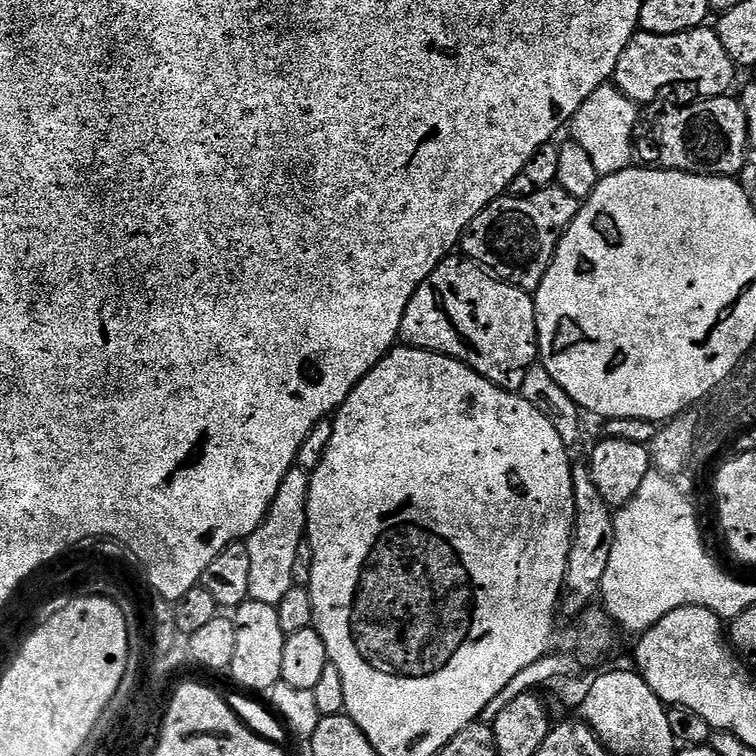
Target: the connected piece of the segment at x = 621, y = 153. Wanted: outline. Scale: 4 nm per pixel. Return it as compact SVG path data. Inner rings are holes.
M612 82L594 90L594 94L590 94L590 98L586 98L582 106L578 106L574 118L570 121L570 136L578 142L578 146L582 146L582 150L586 150L586 154L590 154L594 161L594 170L598 170L601 178L633 167L632 135L641 115L641 109L637 104L626 98L626 94L622 94Z

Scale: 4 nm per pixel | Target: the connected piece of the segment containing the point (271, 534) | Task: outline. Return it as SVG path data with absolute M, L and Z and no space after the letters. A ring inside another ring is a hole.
M294 467L288 471L286 478L282 478L282 486L278 486L278 494L274 498L274 502L270 506L270 510L264 516L264 521L258 526L258 530L254 530L254 534L249 536L246 543L248 549L250 550L250 590L248 591L249 597L251 599L257 600L258 602L266 602L267 604L278 605L282 602L282 598L286 594L286 590L290 590L294 586L294 581L292 580L296 576L296 559L300 556L300 548L302 552L302 545L306 540L306 529L308 526L308 491L310 490L310 482L312 481L311 475L307 472L303 472L302 469Z

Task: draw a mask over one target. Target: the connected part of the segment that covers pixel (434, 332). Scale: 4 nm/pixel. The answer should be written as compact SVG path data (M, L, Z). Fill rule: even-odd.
M449 254L444 261L418 286L414 298L410 298L410 306L406 306L406 314L402 318L399 339L409 348L424 348L428 352L441 352L444 356L452 356L464 364L469 364L475 372L482 374L490 382L494 382L499 388L505 388L508 392L519 393L520 387L526 382L526 374L532 369L533 364L538 360L538 341L536 339L536 302L533 293L524 292L504 280L497 280L491 272L483 269L474 261L469 260L463 254Z

